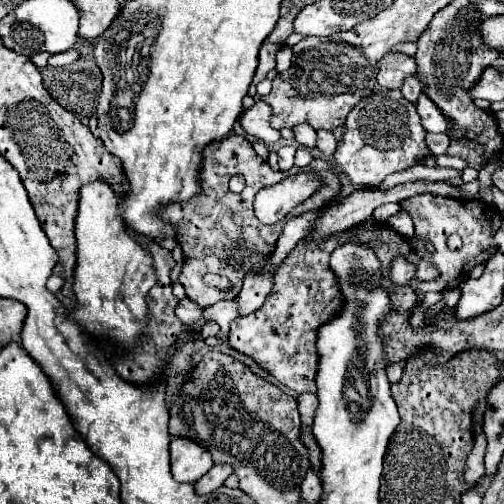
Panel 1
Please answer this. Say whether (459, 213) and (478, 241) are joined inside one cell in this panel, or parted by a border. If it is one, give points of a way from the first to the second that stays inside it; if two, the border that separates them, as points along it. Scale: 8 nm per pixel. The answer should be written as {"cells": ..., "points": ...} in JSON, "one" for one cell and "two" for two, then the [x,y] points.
{"cells":"one","points":[[477,230]]}

